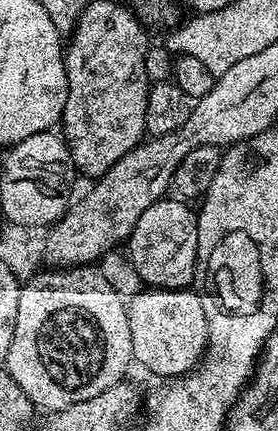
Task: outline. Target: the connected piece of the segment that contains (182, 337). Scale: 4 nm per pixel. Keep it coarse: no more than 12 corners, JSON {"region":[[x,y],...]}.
{"region":[[143,288],[127,302],[131,357],[159,380],[207,353],[194,289]]}

